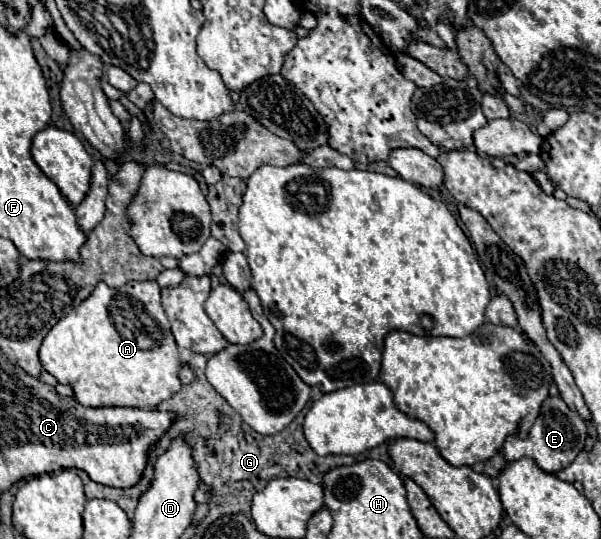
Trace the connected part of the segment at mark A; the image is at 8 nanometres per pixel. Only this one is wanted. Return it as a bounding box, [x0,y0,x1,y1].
[40,282,182,408]

